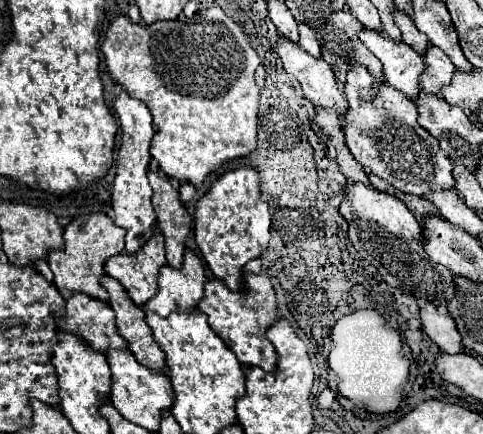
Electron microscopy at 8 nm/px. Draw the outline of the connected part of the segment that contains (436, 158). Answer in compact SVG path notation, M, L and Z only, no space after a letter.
M363 65L349 67L345 83L343 83L343 93L349 103L347 113L339 117L343 133L345 133L345 143L351 155L363 165L365 173L373 173L385 179L395 189L411 193L411 195L419 195L419 197L427 195L431 189L453 189L455 187L455 179L451 175L451 163L441 151L439 141L433 135L429 135L423 127L417 125L417 107L413 105L411 99L407 99L403 93L399 93L395 87L387 83L375 85L375 77Z

